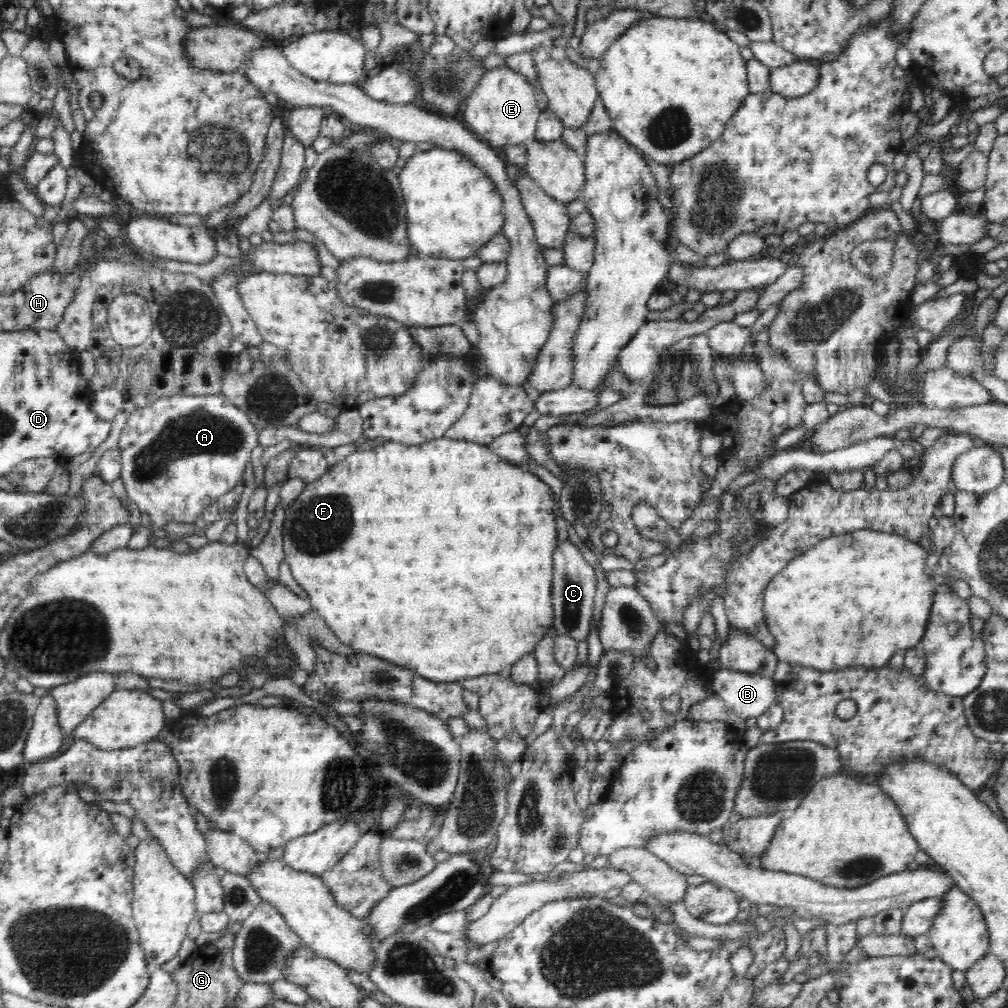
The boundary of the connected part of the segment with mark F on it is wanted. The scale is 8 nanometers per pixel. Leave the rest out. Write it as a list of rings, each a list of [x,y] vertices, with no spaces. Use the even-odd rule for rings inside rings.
[[[448,437],[432,440],[427,443],[416,444],[410,446],[401,442],[386,441],[381,446],[376,446],[370,450],[355,450],[347,457],[340,460],[332,466],[326,474],[320,476],[318,480],[306,484],[303,492],[289,504],[286,511],[285,521],[283,524],[283,543],[285,552],[285,561],[289,564],[294,580],[306,591],[311,601],[312,607],[318,611],[320,616],[328,622],[328,626],[332,628],[332,632],[336,636],[340,636],[340,642],[352,646],[355,650],[362,650],[368,654],[374,654],[378,658],[396,662],[402,668],[412,668],[416,670],[416,674],[420,674],[428,680],[439,683],[440,681],[454,682],[470,677],[477,677],[483,674],[494,674],[506,672],[512,664],[520,660],[521,656],[533,652],[535,646],[543,639],[544,633],[552,627],[554,618],[554,608],[551,603],[551,584],[552,584],[552,552],[558,546],[558,538],[556,537],[556,529],[560,525],[554,515],[557,508],[556,503],[552,500],[553,495],[548,487],[539,477],[530,473],[524,466],[508,463],[500,458],[489,445],[478,444],[467,440],[452,440]]]

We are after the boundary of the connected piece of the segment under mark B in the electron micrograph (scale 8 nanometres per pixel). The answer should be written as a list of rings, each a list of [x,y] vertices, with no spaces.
[[[719,667],[711,672],[710,682],[715,694],[740,718],[759,717],[776,703],[776,682],[758,673]]]

